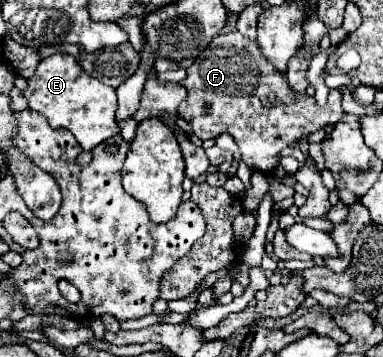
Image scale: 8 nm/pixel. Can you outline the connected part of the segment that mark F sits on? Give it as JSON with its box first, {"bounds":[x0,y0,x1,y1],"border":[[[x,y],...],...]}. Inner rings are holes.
{"bounds":[177,30,345,174],"border":[[[237,30],[213,38],[209,48],[187,68],[187,78],[181,84],[189,94],[177,112],[193,126],[193,132],[201,140],[215,138],[221,132],[231,134],[241,148],[243,162],[263,174],[279,166],[279,152],[285,146],[307,140],[313,132],[337,122],[345,114],[339,90],[329,92],[323,108],[317,106],[315,96],[291,92],[283,74],[263,56],[257,42],[241,36]]]}

